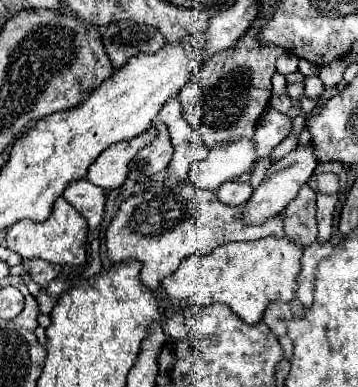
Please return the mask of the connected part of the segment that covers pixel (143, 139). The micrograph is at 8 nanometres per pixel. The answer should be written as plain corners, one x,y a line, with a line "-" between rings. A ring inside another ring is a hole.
150,127
148,131
140,133
138,137
124,141
124,143
116,143
112,147
108,147
96,161
94,165
88,169
86,179
92,181
94,185
102,187
102,189
116,189
124,183
126,179
126,167
128,163
136,157
136,153
140,149
144,149
144,145
150,145
156,139
156,127

